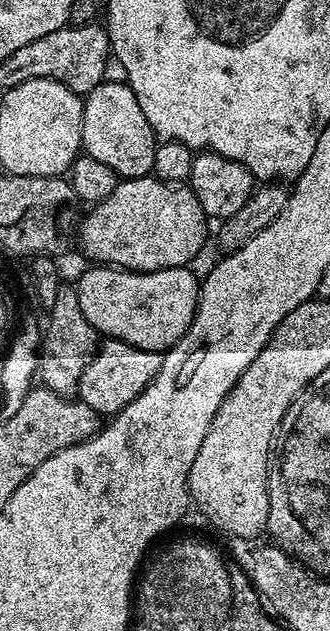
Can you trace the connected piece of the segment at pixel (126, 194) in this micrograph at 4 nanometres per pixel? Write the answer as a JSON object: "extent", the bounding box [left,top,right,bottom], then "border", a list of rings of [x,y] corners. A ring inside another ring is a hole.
{"extent":[78,174,209,272],"border":[[[154,174],[138,176],[132,180],[120,179],[119,184],[113,190],[113,194],[109,194],[109,198],[105,198],[100,204],[94,205],[88,212],[91,213],[78,221],[78,227],[83,231],[84,244],[87,246],[87,249],[84,251],[85,256],[99,266],[126,268],[128,272],[156,272],[166,268],[186,268],[192,263],[190,260],[207,244],[207,224],[209,225],[209,218],[205,214],[205,210],[201,210],[201,202],[197,202],[197,194],[193,194],[193,190],[186,183],[160,180]]]}

